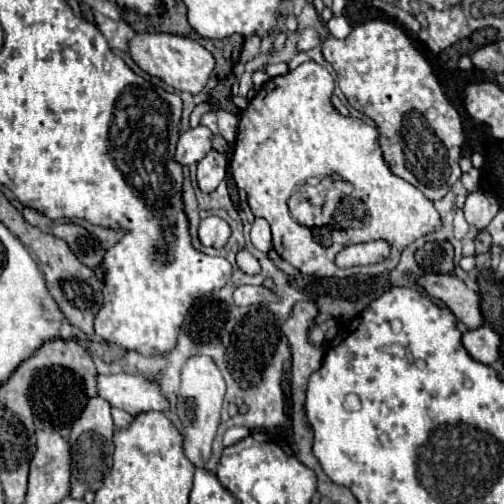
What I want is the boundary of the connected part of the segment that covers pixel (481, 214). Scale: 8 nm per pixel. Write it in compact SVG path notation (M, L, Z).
M481 189L467 195L467 201L463 205L463 213L469 225L473 225L477 231L483 231L491 219L497 215L499 205L491 193L485 193Z

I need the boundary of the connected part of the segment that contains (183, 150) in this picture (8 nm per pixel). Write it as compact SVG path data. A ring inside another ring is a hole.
M205 125L187 129L185 133L181 133L177 143L177 153L175 153L177 161L181 161L181 165L191 165L195 161L201 161L211 151L211 139L213 133Z

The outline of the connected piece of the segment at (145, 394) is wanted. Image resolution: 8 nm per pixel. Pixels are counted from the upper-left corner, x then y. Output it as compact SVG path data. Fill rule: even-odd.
M99 375L97 389L111 407L123 409L131 415L145 411L165 411L169 407L167 399L157 393L157 385L141 375Z

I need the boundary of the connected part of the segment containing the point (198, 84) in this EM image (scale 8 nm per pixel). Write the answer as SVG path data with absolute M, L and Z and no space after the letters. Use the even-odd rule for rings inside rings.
M139 33L129 43L129 53L133 61L149 75L163 79L177 91L187 91L199 95L209 81L209 75L215 67L213 55L193 39L171 35L171 33Z

